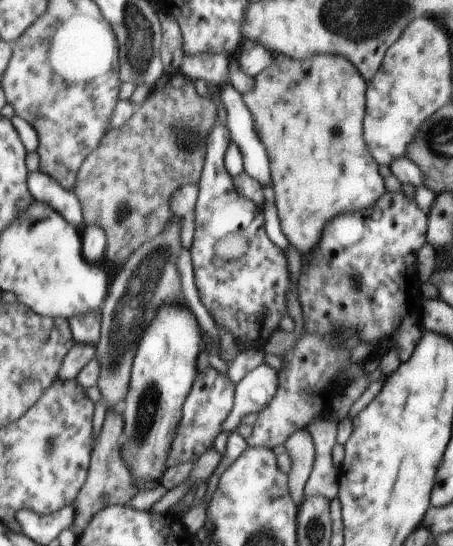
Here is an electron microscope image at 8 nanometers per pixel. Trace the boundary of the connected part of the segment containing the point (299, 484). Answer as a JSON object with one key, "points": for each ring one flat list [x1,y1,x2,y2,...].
{"points":[[304,429,293,430,283,444,290,458,290,472,287,474,287,486,292,501,300,504,303,499,303,486,311,471,314,448,310,434]]}

